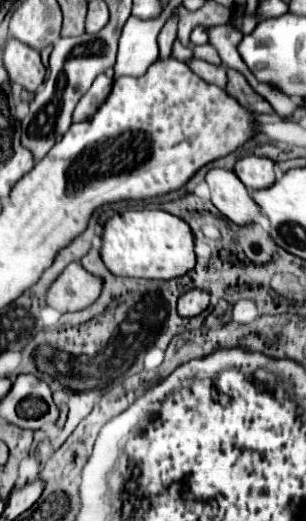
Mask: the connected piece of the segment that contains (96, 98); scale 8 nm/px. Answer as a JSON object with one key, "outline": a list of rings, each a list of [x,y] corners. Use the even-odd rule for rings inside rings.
{"outline":[[[104,73],[98,75],[96,81],[92,83],[92,87],[78,101],[76,111],[74,111],[74,121],[86,121],[86,119],[90,119],[98,111],[98,107],[104,103],[104,99],[110,93],[110,89],[112,89],[112,79],[106,77]]]}

